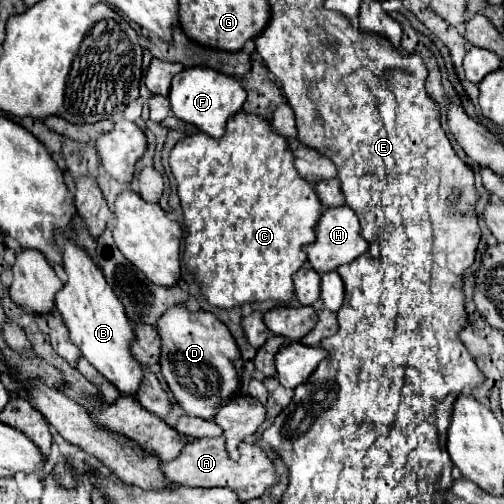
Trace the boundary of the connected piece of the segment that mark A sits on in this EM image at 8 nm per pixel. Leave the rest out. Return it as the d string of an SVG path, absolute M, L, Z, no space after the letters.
M202 438L202 440L192 440L184 452L172 460L162 464L162 472L166 478L178 486L200 486L200 488L214 488L214 486L224 486L230 488L238 494L240 500L252 500L260 498L264 490L274 486L278 482L276 468L268 454L258 446L258 444L240 444L240 460L234 462L230 460L226 448L224 448L224 438Z

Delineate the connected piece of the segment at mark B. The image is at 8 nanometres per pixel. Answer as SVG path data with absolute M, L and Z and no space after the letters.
M62 236L58 244L64 250L64 270L68 274L68 282L56 294L56 308L70 330L72 342L82 350L82 356L120 390L120 394L136 396L144 378L144 366L132 356L130 346L134 340L134 328L126 318L124 306L104 280L102 270L92 262L84 248Z

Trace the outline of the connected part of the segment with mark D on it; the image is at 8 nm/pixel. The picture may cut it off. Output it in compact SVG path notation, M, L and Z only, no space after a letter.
M186 306L170 308L156 328L162 336L162 374L176 402L186 414L212 420L216 408L238 390L238 366L242 366L242 356L236 340L212 312L192 314Z

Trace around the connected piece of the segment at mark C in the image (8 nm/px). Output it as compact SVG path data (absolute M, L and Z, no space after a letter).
M240 110L228 120L220 140L212 140L212 136L204 136L204 132L184 136L170 152L170 168L178 182L188 232L184 264L198 276L208 302L220 308L234 308L258 300L288 304L294 296L292 276L306 262L302 246L316 238L316 220L320 220L324 206L312 184L296 174L292 148L286 138L272 130L266 116Z

